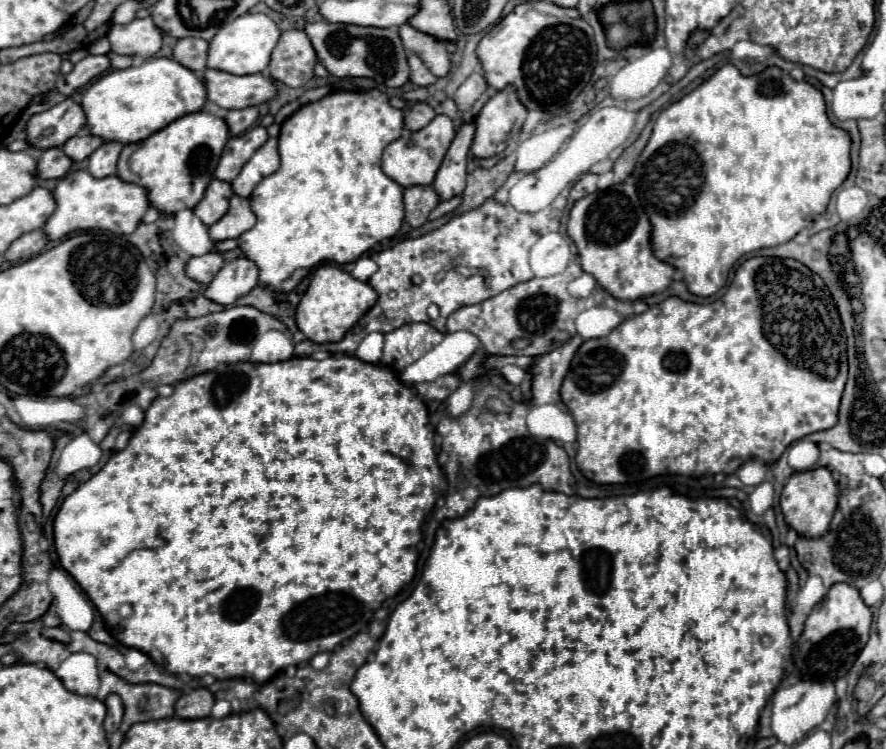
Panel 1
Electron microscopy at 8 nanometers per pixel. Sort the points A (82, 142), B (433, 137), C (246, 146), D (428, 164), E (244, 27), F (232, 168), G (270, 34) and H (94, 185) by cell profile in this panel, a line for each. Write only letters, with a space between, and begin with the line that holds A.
A
B D
C F
E G
H

